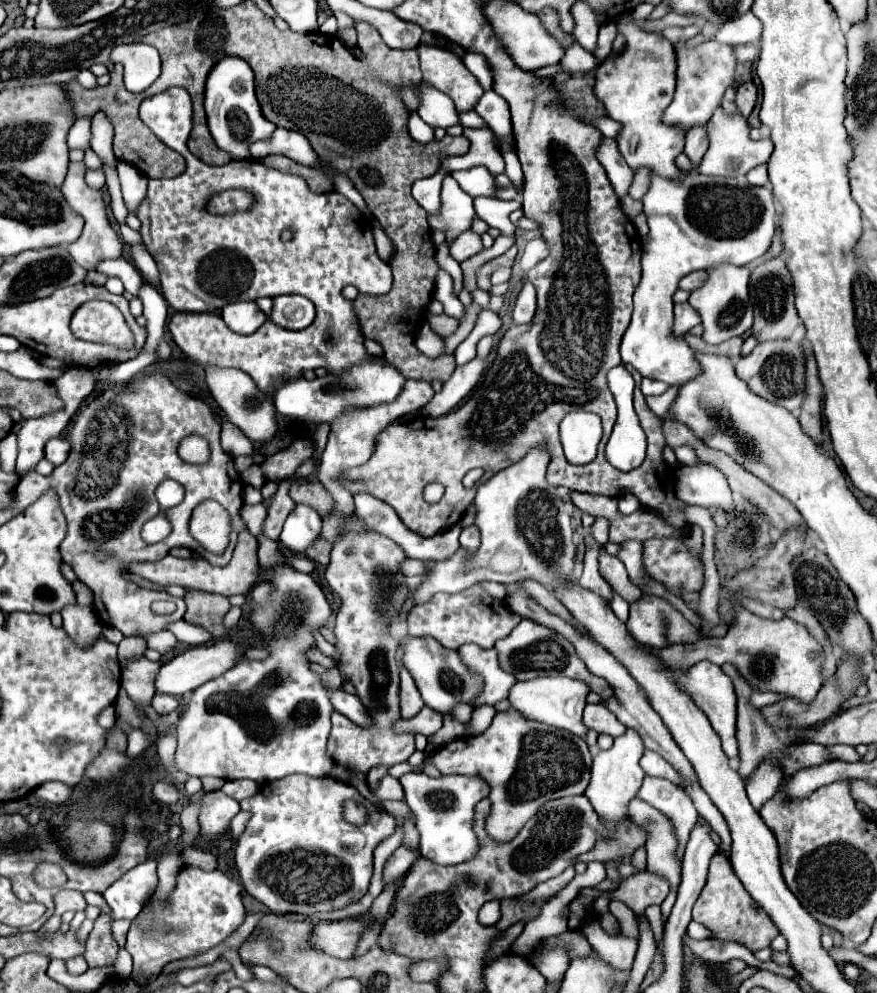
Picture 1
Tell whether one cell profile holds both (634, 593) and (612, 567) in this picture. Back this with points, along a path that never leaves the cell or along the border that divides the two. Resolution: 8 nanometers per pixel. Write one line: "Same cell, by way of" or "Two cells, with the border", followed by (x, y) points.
Same cell, by way of (619, 582)

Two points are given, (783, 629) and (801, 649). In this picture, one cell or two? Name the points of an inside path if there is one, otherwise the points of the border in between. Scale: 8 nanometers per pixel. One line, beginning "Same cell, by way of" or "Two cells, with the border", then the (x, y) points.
Same cell, by way of (791, 650)

